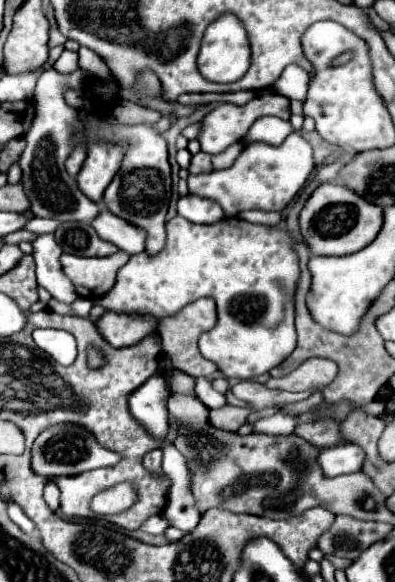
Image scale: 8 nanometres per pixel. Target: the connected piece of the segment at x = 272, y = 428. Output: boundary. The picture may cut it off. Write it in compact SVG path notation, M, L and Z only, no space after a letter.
M278 411L272 417L262 418L253 424L254 432L264 432L268 434L290 434L294 432L296 418L288 416L282 411Z

